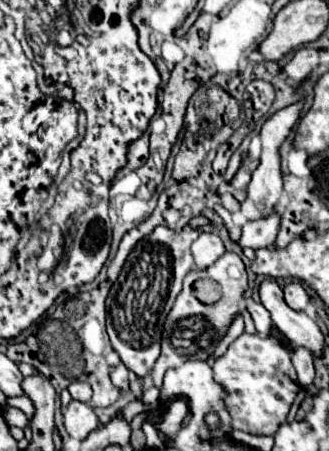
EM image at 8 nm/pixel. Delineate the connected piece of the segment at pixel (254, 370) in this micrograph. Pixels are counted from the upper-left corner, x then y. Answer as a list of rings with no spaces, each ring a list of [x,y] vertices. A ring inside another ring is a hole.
[[[243,333],[239,335],[227,349],[225,355],[217,357],[213,363],[213,379],[225,389],[225,407],[233,419],[233,427],[241,429],[251,435],[273,435],[281,423],[285,421],[297,393],[299,393],[299,383],[297,383],[297,373],[291,363],[291,353],[275,339],[275,337],[261,337],[261,335],[249,335]]]

